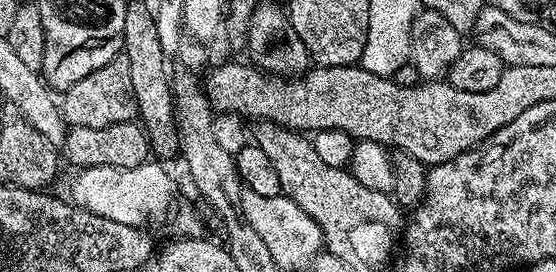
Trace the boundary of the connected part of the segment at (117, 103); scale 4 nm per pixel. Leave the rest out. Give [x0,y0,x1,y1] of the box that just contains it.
[59,53,138,129]

